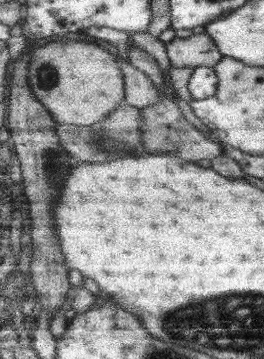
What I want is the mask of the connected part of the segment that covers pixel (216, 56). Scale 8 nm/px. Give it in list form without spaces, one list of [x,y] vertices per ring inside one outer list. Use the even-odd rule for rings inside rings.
[[[207,32],[201,34],[193,34],[190,37],[175,37],[167,45],[168,55],[172,66],[176,68],[198,68],[198,67],[215,67],[222,62],[225,53],[216,44],[216,40]]]

